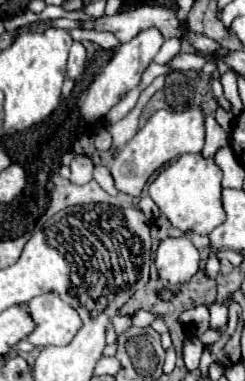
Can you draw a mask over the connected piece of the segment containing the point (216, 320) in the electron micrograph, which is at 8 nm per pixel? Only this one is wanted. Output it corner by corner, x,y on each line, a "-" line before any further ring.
212,302
208,310
210,310
210,326
224,330
228,322
228,308
224,306
224,302

